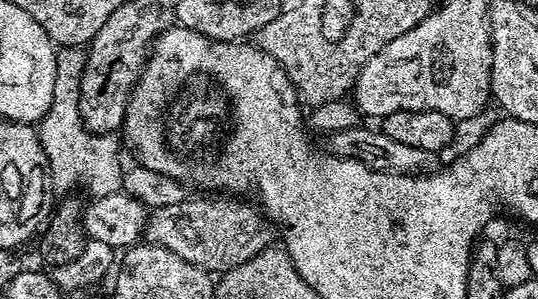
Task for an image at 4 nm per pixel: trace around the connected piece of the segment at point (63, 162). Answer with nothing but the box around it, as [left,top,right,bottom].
[36,48,123,198]

